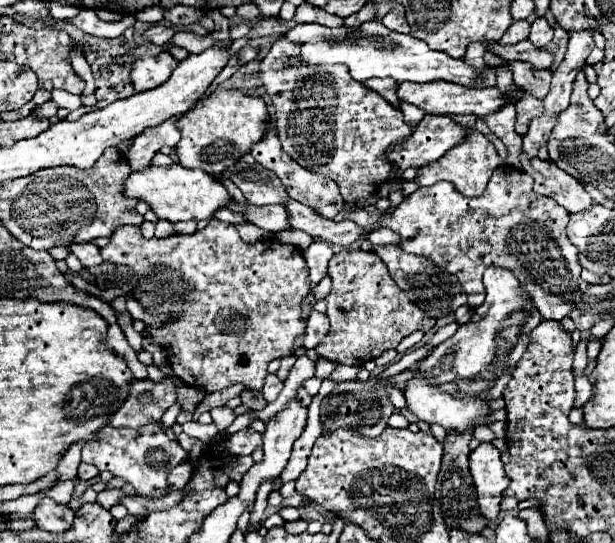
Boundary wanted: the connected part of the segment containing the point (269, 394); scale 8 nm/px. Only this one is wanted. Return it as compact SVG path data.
M269 374L267 378L265 378L265 386L263 386L263 398L267 400L267 402L273 402L277 396L279 396L279 392L281 392L281 388L283 388L283 382L275 376L275 374Z

